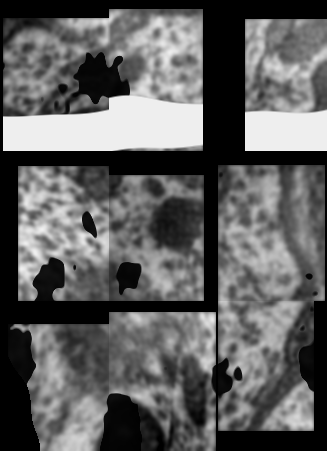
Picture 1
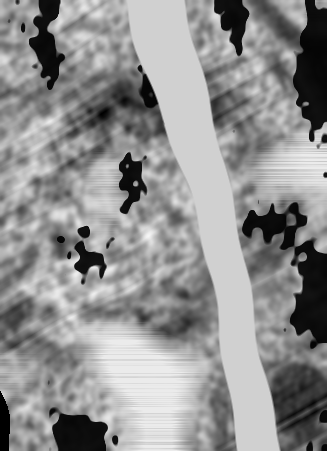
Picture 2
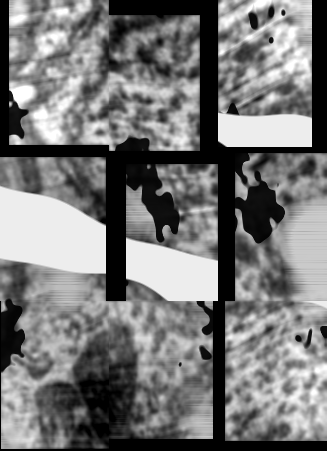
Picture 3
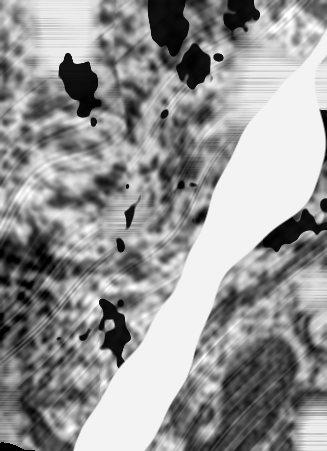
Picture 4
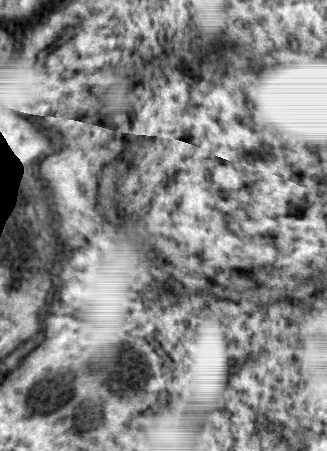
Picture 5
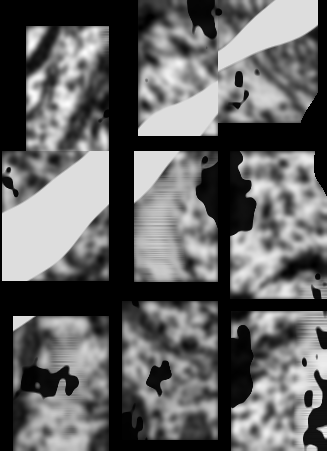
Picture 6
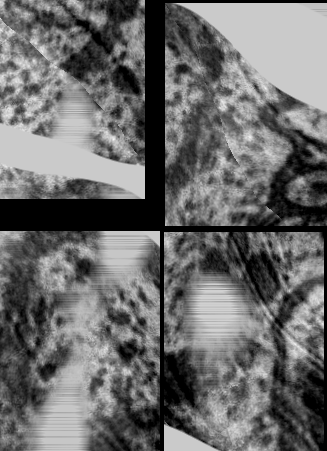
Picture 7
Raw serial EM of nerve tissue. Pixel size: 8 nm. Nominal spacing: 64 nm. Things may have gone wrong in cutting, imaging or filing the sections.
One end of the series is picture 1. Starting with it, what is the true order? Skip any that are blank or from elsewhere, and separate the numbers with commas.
1, 7, 5, 2, 6, 3, 4

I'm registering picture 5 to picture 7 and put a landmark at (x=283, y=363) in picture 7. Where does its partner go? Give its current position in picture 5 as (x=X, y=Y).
(x=53, y=297)

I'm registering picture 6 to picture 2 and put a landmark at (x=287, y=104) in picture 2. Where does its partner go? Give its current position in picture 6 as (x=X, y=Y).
(x=45, y=115)

